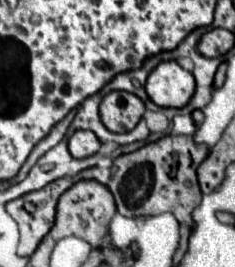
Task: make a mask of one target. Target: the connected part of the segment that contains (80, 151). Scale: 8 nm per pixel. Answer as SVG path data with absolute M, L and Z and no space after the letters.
M77 130L77 132L73 132L69 136L67 146L69 146L71 156L87 158L87 156L91 156L91 154L95 154L99 150L101 142L99 142L99 138L91 130Z

